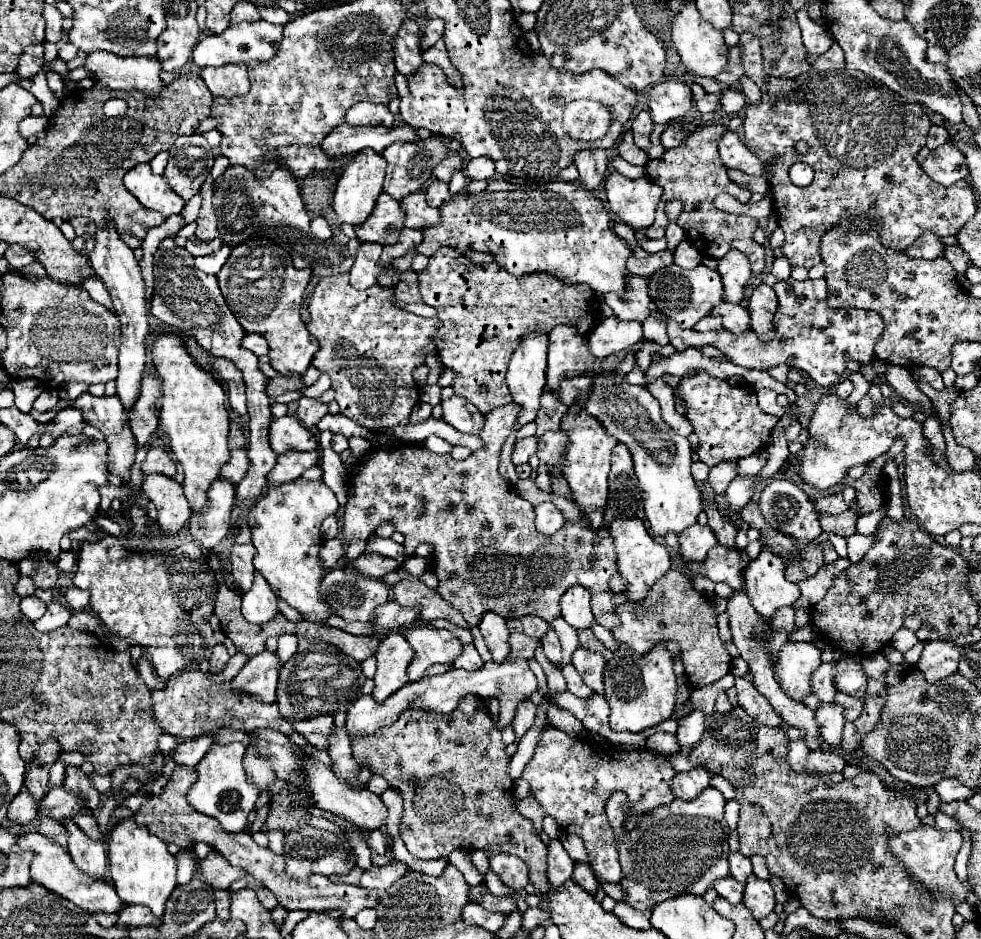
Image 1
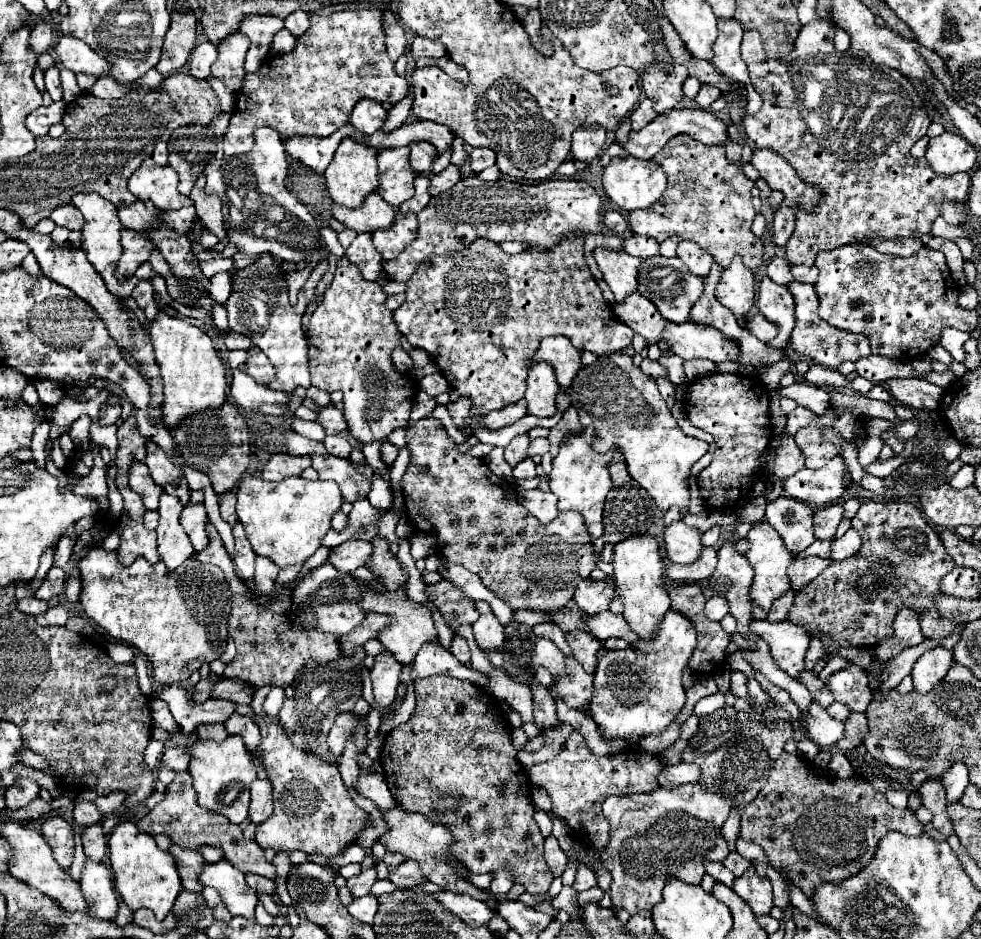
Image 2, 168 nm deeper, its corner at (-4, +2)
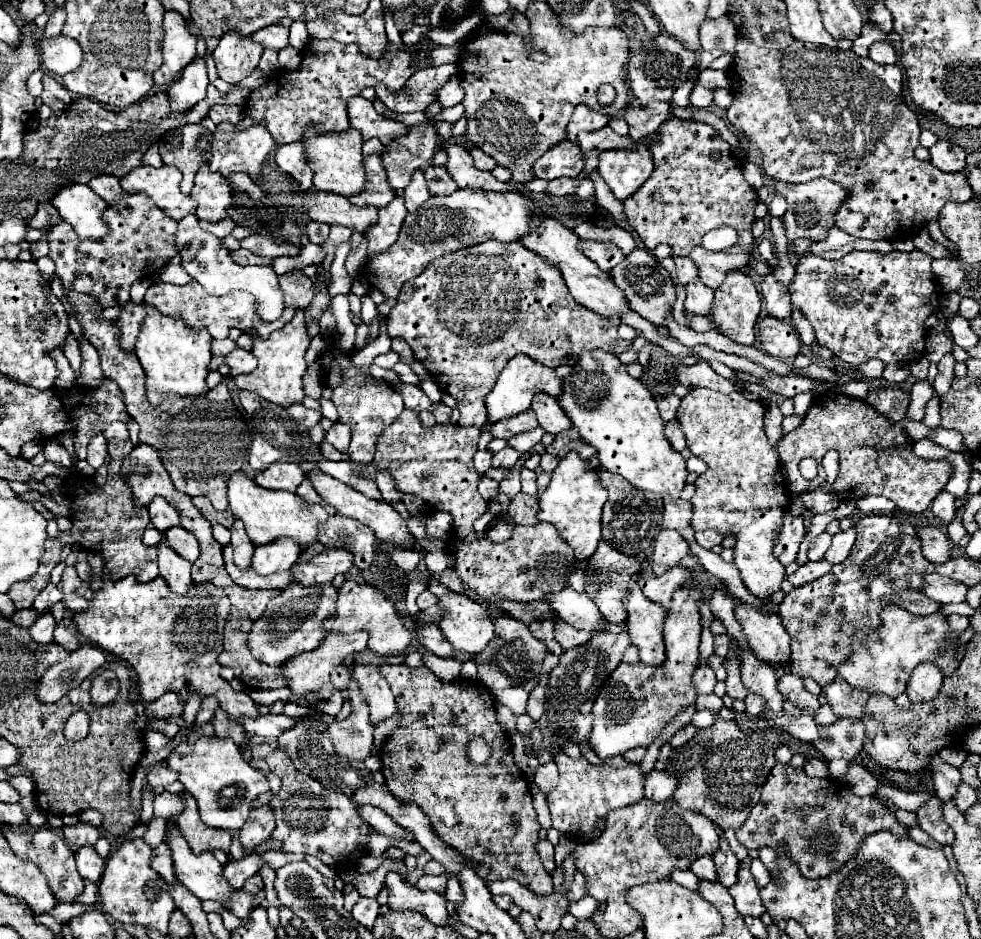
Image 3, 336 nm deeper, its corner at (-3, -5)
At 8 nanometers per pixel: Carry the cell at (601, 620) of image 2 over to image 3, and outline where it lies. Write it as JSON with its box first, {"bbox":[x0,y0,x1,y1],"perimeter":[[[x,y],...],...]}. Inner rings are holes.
{"bbox":[546,584,606,632],"perimeter":[[[566,584],[560,592],[546,594],[546,602],[560,620],[578,630],[600,632],[598,626],[606,624],[606,620],[600,616],[596,604],[588,598],[588,594],[578,594],[570,584]]]}

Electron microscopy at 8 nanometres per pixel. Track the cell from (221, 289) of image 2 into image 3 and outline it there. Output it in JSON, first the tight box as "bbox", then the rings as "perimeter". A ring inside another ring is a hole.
{"bbox":[176,214,284,322],"perimeter":[[[188,214],[186,218],[182,218],[178,222],[178,230],[176,230],[176,248],[178,254],[182,258],[182,266],[184,270],[204,286],[204,290],[208,294],[228,294],[234,290],[246,290],[250,294],[254,294],[256,299],[256,314],[260,320],[264,322],[274,322],[282,316],[284,310],[284,296],[282,290],[278,286],[278,276],[272,268],[268,266],[238,266],[232,258],[230,258],[230,250],[224,246],[222,238],[216,238],[214,234],[206,232],[200,228],[198,218],[194,214]],[[188,254],[196,254],[188,260]]]}

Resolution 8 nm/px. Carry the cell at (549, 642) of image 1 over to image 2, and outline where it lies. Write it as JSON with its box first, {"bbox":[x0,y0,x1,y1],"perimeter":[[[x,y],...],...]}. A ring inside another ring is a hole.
{"bbox":[533,623,573,657],"perimeter":[[[543,623],[543,625],[535,625],[533,627],[533,633],[537,635],[537,637],[543,637],[543,639],[549,639],[549,641],[553,641],[561,651],[563,651],[563,655],[569,657],[569,655],[573,655],[571,651],[569,651],[569,645],[567,645],[567,641],[565,639],[565,633],[561,631],[555,623]]]}

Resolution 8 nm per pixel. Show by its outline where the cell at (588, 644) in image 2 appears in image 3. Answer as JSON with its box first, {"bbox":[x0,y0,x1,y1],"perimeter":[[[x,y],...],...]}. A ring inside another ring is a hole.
{"bbox":[554,620,592,650],"perimeter":[[[556,620],[556,624],[554,624],[554,636],[556,636],[558,644],[566,650],[566,648],[580,646],[580,644],[588,642],[592,634],[586,632],[586,630],[576,630],[576,628],[568,626],[568,624],[562,622],[562,620]]]}

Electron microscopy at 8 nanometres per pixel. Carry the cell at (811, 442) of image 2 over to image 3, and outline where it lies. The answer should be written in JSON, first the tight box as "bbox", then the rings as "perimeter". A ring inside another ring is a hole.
{"bbox":[778,392,954,512],"perimeter":[[[824,392],[818,394],[802,424],[790,434],[782,436],[778,450],[782,472],[790,492],[816,490],[824,486],[826,474],[822,468],[822,458],[828,450],[839,454],[839,474],[832,484],[832,492],[840,501],[858,500],[862,496],[884,496],[890,498],[902,512],[924,512],[932,500],[944,490],[950,480],[954,466],[948,460],[924,460],[912,452],[914,440],[904,434],[900,422],[890,420],[864,400],[850,398],[844,394]],[[802,458],[814,458],[818,462],[818,476],[814,480],[804,480],[798,470]]]}

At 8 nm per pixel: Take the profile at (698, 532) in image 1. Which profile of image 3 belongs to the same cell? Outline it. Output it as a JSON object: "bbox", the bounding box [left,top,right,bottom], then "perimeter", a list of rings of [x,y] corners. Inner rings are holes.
{"bbox":[652,530,688,576],"perimeter":[[[660,530],[654,540],[652,572],[662,576],[666,570],[676,566],[688,554],[688,542],[676,534],[676,530]]]}

